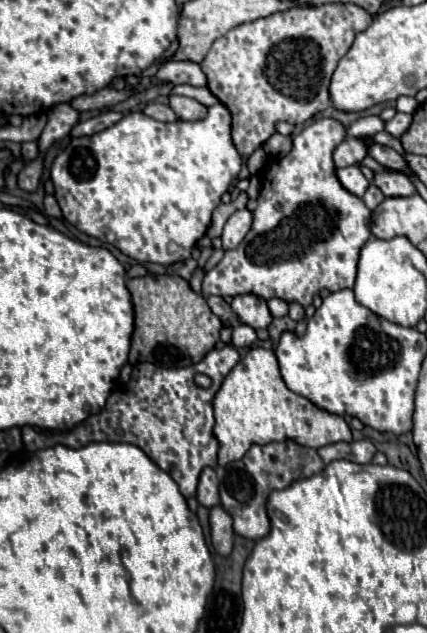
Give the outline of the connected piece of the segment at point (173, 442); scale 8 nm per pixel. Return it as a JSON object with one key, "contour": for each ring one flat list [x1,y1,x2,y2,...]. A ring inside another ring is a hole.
{"contour":[[226,345,222,349,212,349,198,365,184,369,162,369,152,363,138,363,132,369,130,381,112,391,112,399,100,415,90,415,72,431,56,433,52,437,40,431,32,431,28,441,40,447,52,447,60,443,74,449,92,441,134,443,178,483,184,497,194,497,200,471,204,467,216,467,216,455,220,447,214,435,212,401,222,381,232,371,232,367,238,365,238,361,238,351,232,345],[196,373,212,377,212,385,208,389,198,387,194,383]]}

